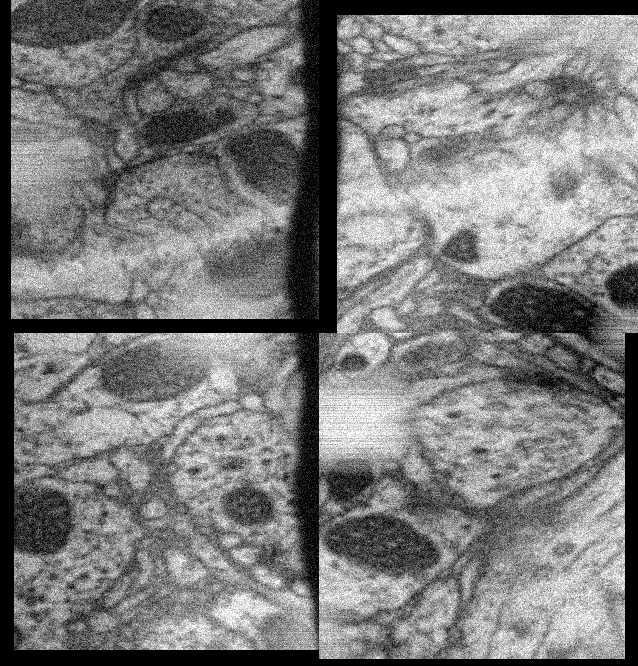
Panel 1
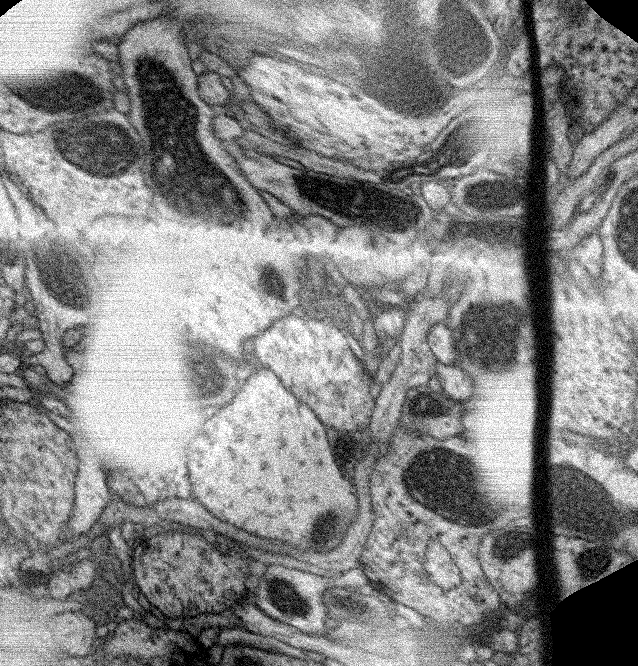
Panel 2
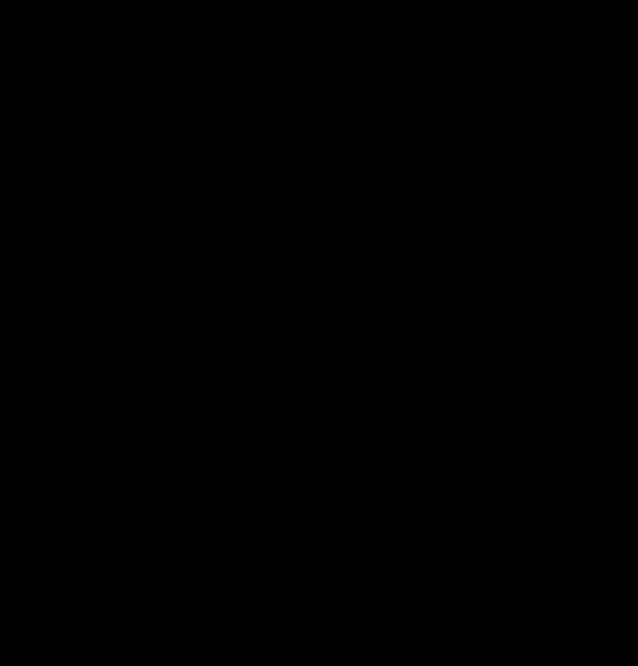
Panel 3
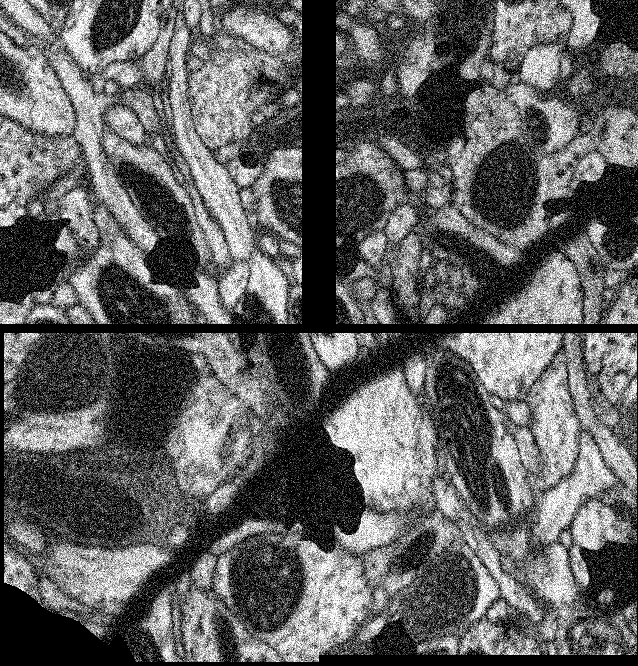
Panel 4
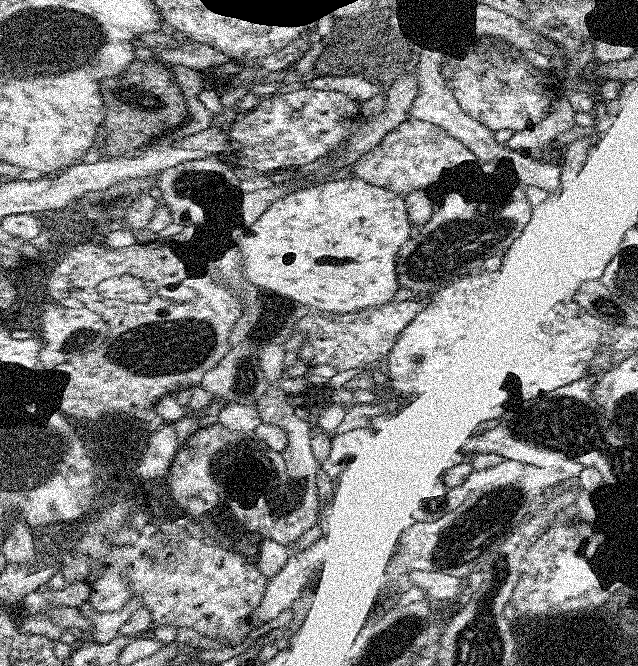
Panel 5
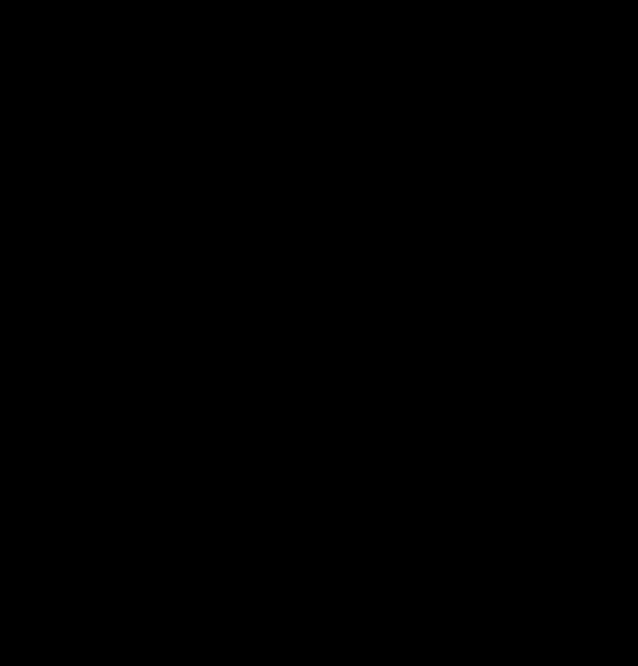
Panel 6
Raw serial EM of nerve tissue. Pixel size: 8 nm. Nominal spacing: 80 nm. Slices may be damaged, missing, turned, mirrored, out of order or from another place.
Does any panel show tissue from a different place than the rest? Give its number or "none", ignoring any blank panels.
none

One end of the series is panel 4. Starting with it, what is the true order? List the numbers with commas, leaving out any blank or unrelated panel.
4, 5, 2, 1

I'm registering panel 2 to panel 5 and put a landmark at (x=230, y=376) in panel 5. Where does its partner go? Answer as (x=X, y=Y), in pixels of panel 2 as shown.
(x=423, y=424)

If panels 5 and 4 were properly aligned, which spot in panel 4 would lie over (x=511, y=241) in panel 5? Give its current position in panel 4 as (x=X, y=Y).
(x=470, y=506)

